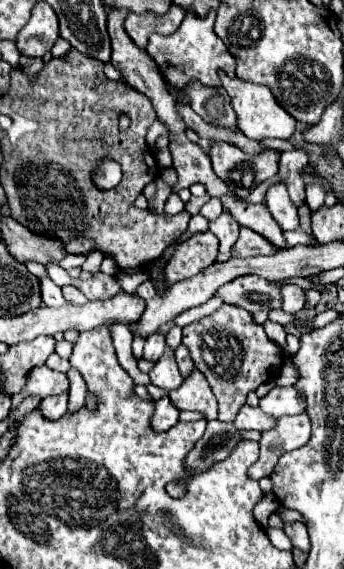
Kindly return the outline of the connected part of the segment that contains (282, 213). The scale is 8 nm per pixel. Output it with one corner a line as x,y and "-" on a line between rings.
285,184
269,186
265,200
267,200
267,210
277,220
281,230
297,230
299,228
297,206
291,202

